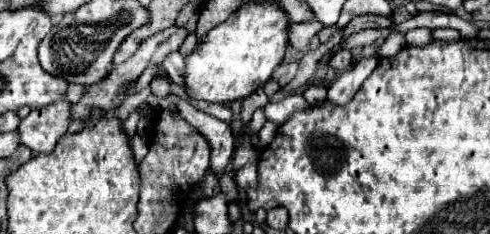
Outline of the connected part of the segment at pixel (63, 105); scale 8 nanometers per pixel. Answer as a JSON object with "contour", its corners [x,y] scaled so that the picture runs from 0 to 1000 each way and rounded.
{"contour":[[[124,427],[92,470],[67,470],[39,530],[43,615],[67,650],[108,650],[116,598],[137,564],[145,521],[145,436]]]}

